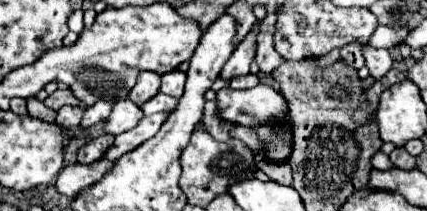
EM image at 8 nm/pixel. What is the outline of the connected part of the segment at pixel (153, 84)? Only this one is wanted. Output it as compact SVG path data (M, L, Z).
M141 73L141 77L137 79L137 85L131 89L127 99L133 101L135 105L143 105L157 93L159 93L159 75L157 73Z

